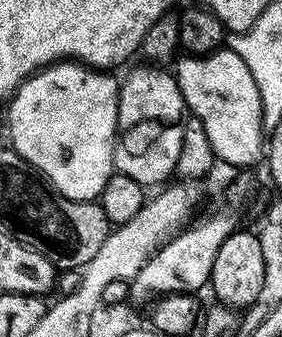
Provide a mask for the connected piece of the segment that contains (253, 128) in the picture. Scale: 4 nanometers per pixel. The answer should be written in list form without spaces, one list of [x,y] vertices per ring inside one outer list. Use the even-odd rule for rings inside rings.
[[[227,47],[207,53],[205,57],[181,56],[175,65],[174,76],[184,96],[187,112],[206,127],[210,147],[217,158],[228,165],[244,165],[240,167],[252,167],[248,165],[254,164],[259,157],[261,160],[266,149],[266,130],[260,115],[258,83],[254,83],[250,67],[246,67],[236,52]]]

